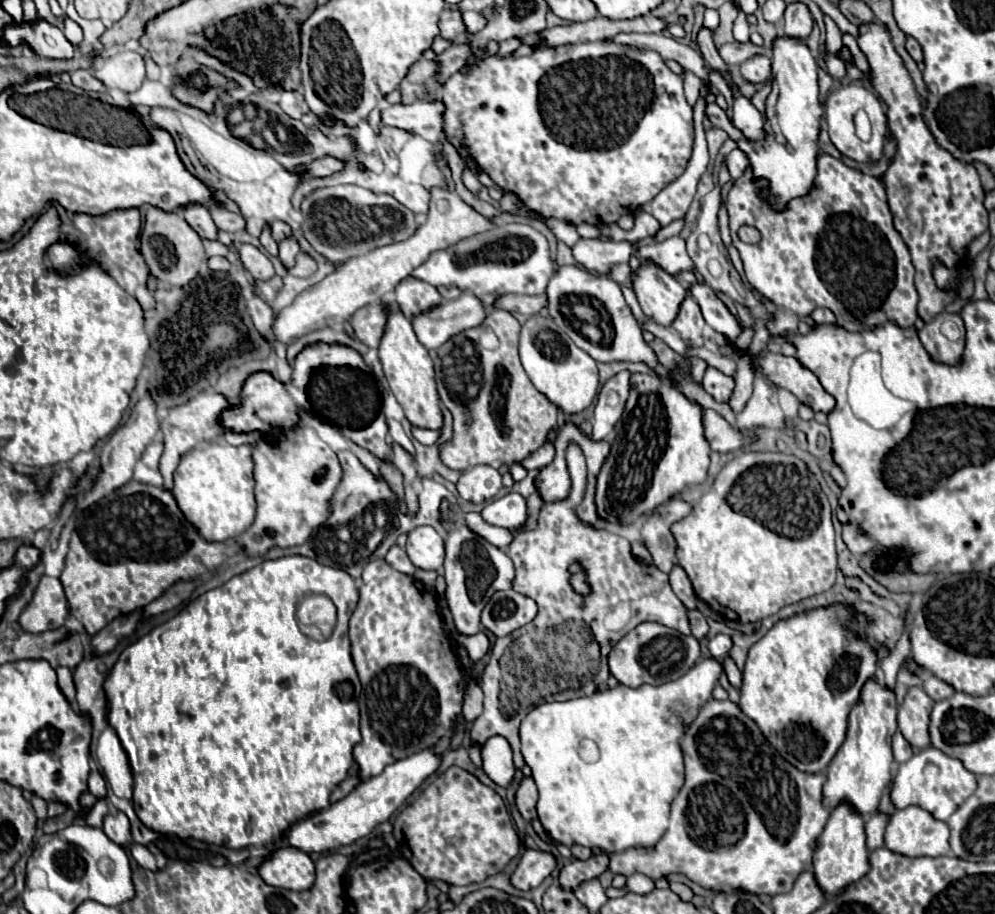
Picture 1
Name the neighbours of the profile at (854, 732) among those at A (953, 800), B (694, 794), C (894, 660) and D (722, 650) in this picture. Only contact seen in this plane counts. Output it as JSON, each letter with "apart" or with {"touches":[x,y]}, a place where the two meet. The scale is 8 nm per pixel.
{"A":{"touches":[891,778]},"B":{"touches":[822,793]},"C":{"touches":[884,683]},"D":"apart"}

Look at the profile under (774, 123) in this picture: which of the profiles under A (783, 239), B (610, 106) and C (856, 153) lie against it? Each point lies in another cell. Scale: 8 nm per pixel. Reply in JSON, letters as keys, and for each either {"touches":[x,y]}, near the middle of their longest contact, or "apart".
{"A":{"touches":[813,180]},"B":"apart","C":{"touches":[823,112]}}

